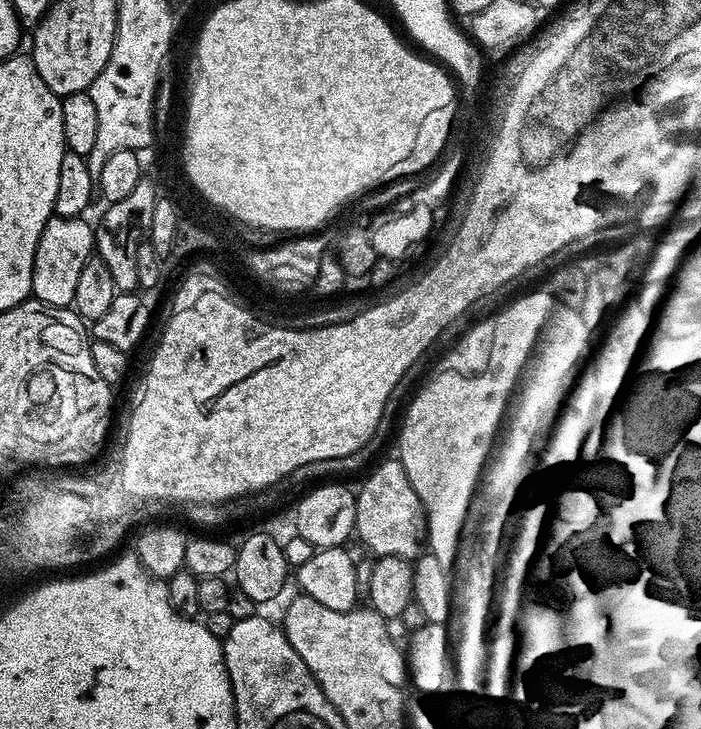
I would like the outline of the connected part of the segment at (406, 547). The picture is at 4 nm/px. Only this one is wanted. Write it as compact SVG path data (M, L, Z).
M392 458L378 464L371 469L373 472L361 486L360 492L358 488L355 493L355 535L360 535L361 542L373 552L368 551L373 557L400 556L403 560L415 561L426 548L428 517L424 515L422 502L414 486L410 486L410 478L399 459Z

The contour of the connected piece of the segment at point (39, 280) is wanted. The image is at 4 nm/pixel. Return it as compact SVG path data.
M57 216L46 222L42 238L38 238L38 250L34 254L32 271L32 296L43 304L55 308L66 308L74 298L74 289L78 286L78 277L82 266L93 259L96 247L96 234L91 223L79 216Z

